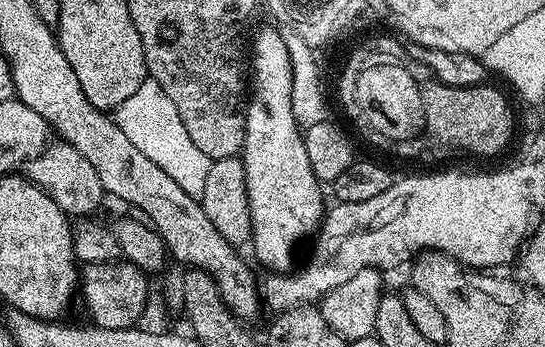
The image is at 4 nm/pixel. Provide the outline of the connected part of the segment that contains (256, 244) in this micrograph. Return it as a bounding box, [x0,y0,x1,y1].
[239,27,327,273]

